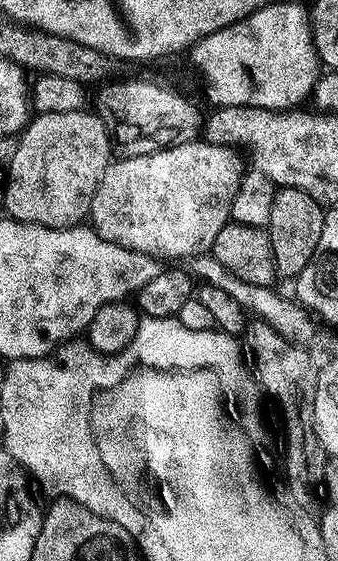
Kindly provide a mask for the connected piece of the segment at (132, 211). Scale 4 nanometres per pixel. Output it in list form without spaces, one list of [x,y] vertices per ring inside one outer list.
[[[193,140],[153,154],[113,161],[106,168],[92,201],[91,229],[98,236],[122,248],[130,248],[134,252],[149,254],[161,260],[187,260],[209,253],[218,232],[222,232],[222,228],[231,219],[234,196],[246,173],[246,162],[244,166],[240,154],[239,149],[231,146]]]

